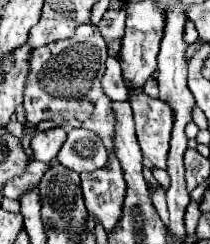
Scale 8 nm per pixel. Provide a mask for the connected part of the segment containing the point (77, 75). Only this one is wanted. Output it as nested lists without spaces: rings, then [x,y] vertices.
[[[83,23],[79,31],[67,41],[55,41],[41,49],[35,49],[31,55],[31,71],[27,77],[25,87],[25,113],[27,123],[23,125],[21,143],[25,149],[25,155],[29,161],[33,161],[31,155],[31,139],[37,133],[37,125],[45,119],[53,119],[61,125],[71,127],[85,127],[95,131],[109,153],[113,153],[115,145],[111,135],[115,135],[115,115],[111,115],[111,99],[101,89],[101,77],[105,71],[107,61],[107,43],[103,35],[97,31],[95,25]]]

